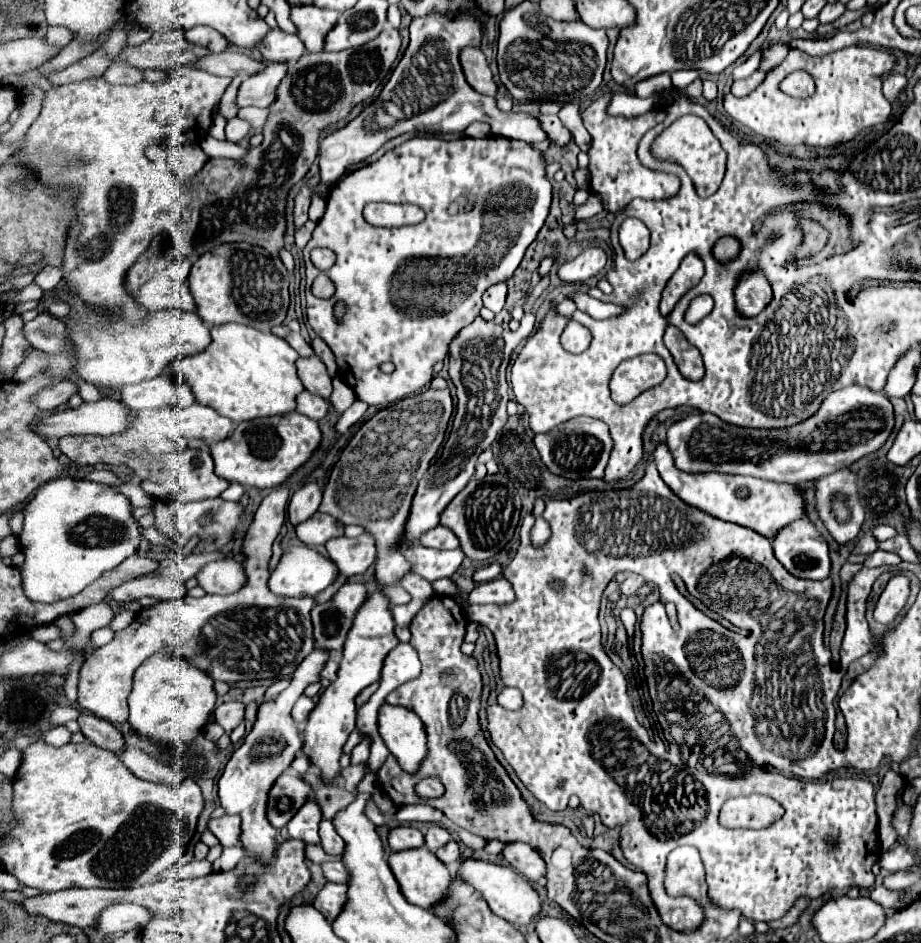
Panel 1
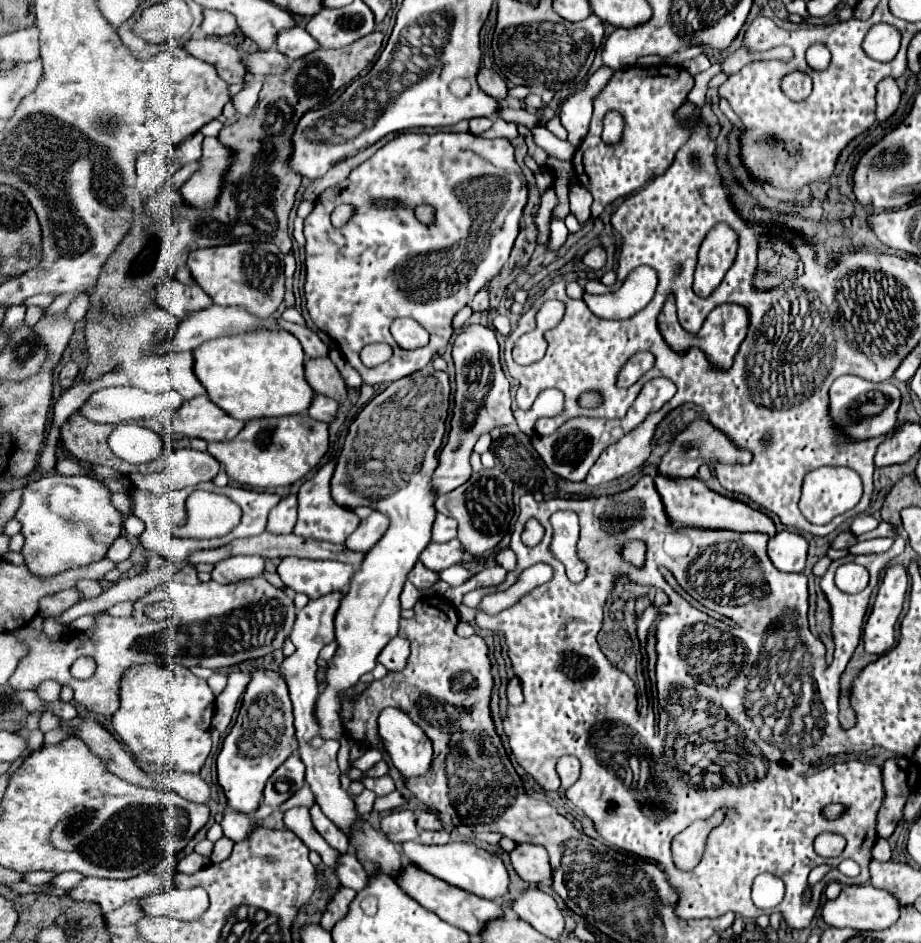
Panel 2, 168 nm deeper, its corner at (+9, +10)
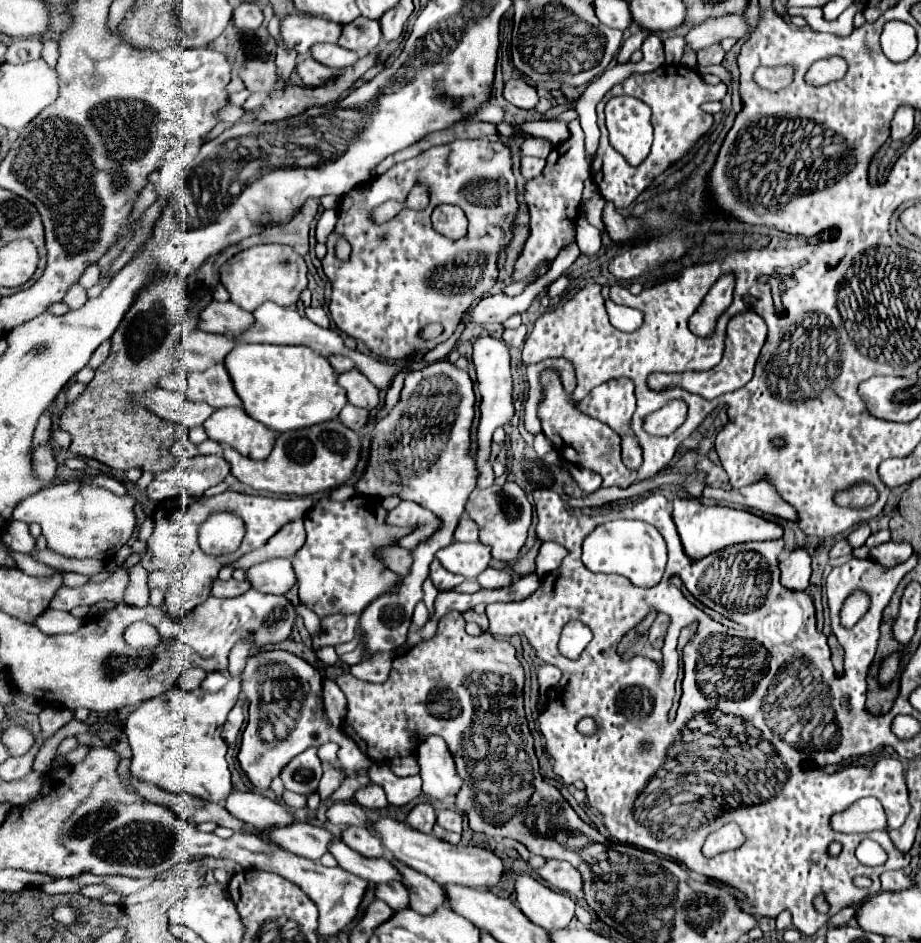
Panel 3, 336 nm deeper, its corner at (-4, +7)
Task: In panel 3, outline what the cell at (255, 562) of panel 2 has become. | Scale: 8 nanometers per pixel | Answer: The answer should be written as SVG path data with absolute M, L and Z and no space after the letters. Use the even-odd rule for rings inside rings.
M269 559L245 571L245 581L261 593L285 595L295 585L295 573L289 559Z

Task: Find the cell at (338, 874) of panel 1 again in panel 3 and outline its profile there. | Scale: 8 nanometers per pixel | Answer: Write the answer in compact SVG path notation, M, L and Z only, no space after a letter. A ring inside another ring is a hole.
M391 881L385 885L375 885L375 897L391 905L393 909L403 909L409 905L409 897L405 887L399 881Z

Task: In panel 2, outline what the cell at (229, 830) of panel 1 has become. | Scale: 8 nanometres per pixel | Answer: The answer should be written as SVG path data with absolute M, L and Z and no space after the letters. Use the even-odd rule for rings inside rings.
M228 812L228 814L224 814L220 826L224 830L224 836L228 836L234 842L242 842L248 838L248 834L252 830L252 820L240 812L232 812L232 814Z

